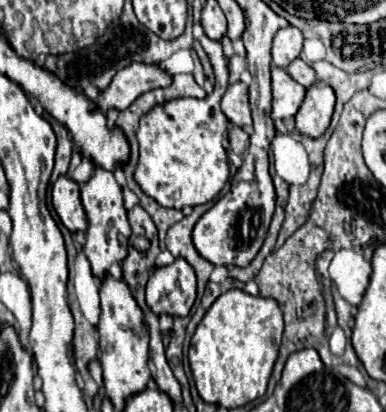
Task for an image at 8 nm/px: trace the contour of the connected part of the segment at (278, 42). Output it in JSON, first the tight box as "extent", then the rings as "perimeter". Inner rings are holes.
{"extent":[272,26,304,68],"perimeter":[[[286,26],[286,28],[280,28],[274,36],[274,42],[272,42],[272,60],[278,68],[286,68],[294,58],[300,56],[302,52],[302,42],[304,42],[304,36],[298,28],[294,26]]]}

